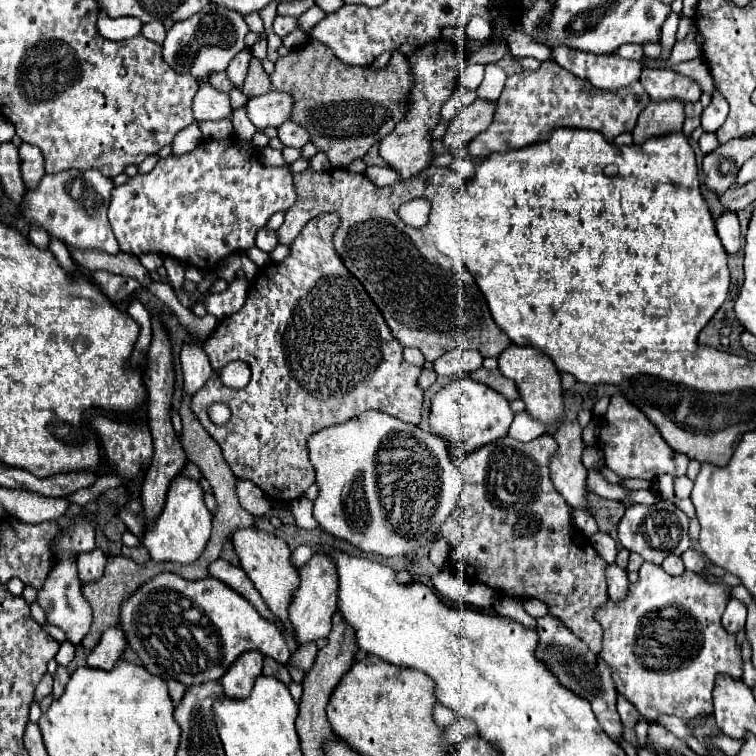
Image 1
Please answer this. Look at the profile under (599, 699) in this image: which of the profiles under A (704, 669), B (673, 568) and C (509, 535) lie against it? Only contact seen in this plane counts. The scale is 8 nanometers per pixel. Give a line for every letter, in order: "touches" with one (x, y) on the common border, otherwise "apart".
A: touches (611, 672)
B: apart
C: touches (574, 633)

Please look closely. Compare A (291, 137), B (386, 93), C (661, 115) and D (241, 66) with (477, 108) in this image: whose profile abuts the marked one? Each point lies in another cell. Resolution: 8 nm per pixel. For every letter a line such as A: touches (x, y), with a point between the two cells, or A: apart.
A: apart
B: apart
C: apart
D: apart

